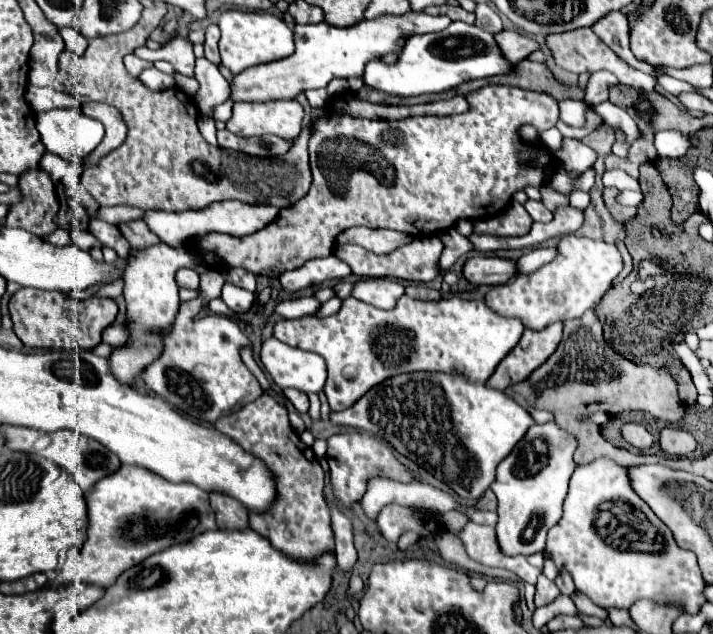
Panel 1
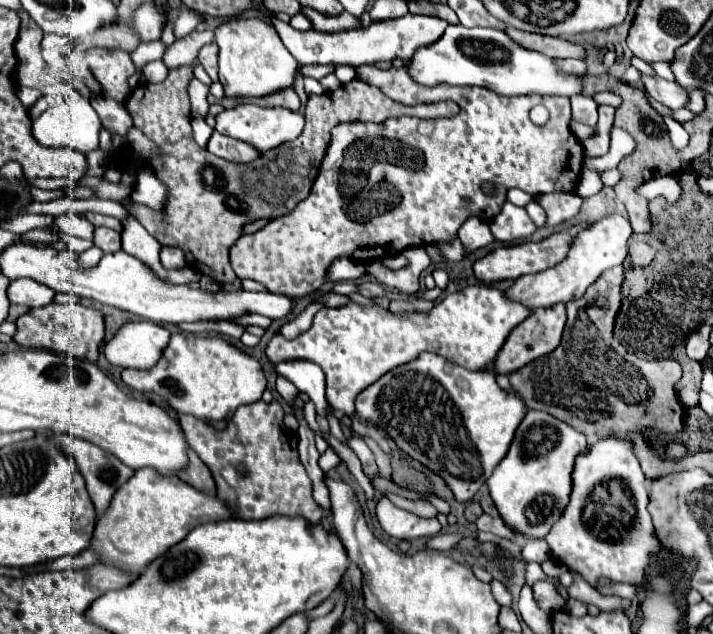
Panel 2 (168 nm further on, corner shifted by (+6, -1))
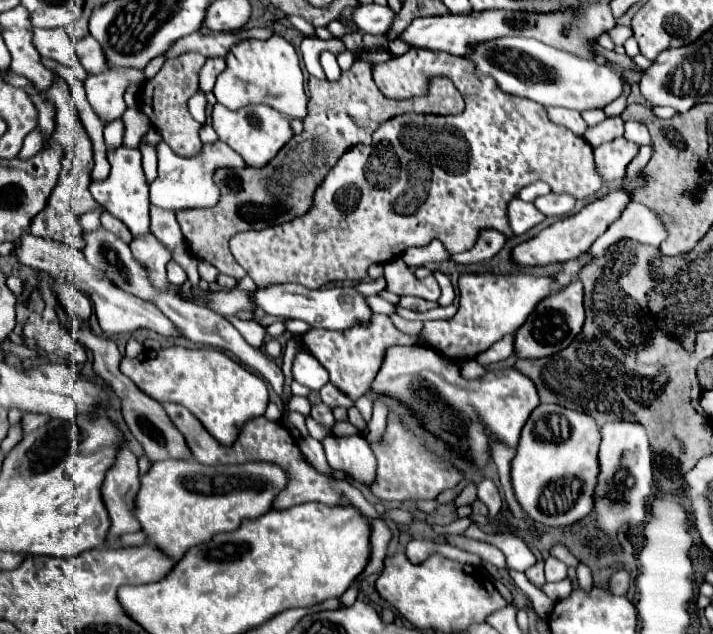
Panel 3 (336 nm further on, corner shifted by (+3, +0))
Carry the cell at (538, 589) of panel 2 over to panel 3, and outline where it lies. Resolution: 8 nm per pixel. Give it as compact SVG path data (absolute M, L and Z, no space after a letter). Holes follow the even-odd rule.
M538 561L534 567L530 567L528 571L526 571L526 577L536 585L536 587L544 587L546 585L546 579L544 579L544 563L542 561Z

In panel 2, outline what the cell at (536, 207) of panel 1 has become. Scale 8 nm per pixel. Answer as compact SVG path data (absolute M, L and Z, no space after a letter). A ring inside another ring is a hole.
M531 202L531 204L527 204L525 206L525 210L527 210L527 214L531 216L531 220L537 224L537 226L543 226L545 224L545 210L537 204L537 202Z

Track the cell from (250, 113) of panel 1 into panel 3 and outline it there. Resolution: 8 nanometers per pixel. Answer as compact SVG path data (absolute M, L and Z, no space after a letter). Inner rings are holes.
M216 103L212 111L212 127L218 133L220 141L228 143L234 151L238 151L250 167L266 165L286 145L286 141L294 137L290 119L268 105L248 105L244 109L230 111L224 105Z

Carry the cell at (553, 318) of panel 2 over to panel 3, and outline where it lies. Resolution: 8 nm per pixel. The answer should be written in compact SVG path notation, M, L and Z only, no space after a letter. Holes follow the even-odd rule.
M574 281L560 293L548 295L540 301L528 321L516 331L514 353L518 359L538 359L562 351L570 341L580 333L584 323L584 305L582 305L582 283Z

